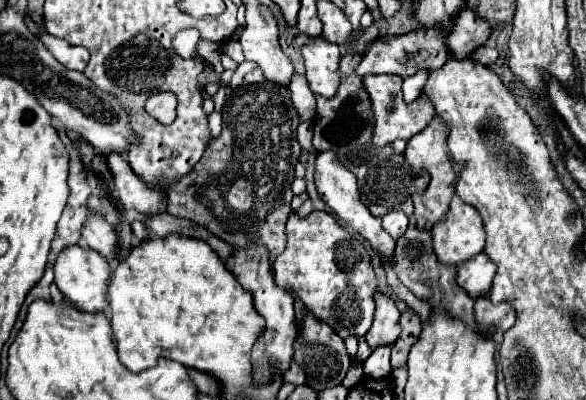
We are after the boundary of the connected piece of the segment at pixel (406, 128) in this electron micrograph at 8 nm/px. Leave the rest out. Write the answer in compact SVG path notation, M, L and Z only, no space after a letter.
M372 74L372 76L364 78L364 86L370 94L372 110L374 110L374 116L376 116L376 128L374 128L374 136L372 136L372 142L376 146L390 144L398 138L410 140L414 134L424 130L430 124L430 120L434 118L432 116L432 104L428 104L428 100L424 100L424 96L418 98L416 102L412 102L412 104L404 102L402 82L404 82L404 78L394 76L394 74L380 74L380 76Z

